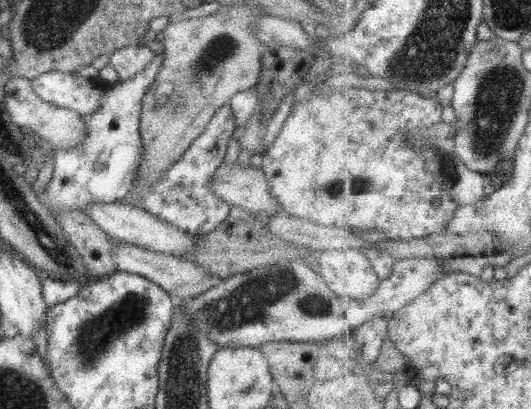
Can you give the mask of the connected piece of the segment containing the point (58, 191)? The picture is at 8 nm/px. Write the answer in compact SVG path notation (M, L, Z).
M155 54L155 61L138 74L125 81L106 85L99 109L81 116L87 125L88 135L81 146L55 149L52 178L45 187L41 201L52 215L63 208L87 211L87 204L121 202L136 183L143 158L140 113L142 100L148 87L155 81L163 63L164 54Z

